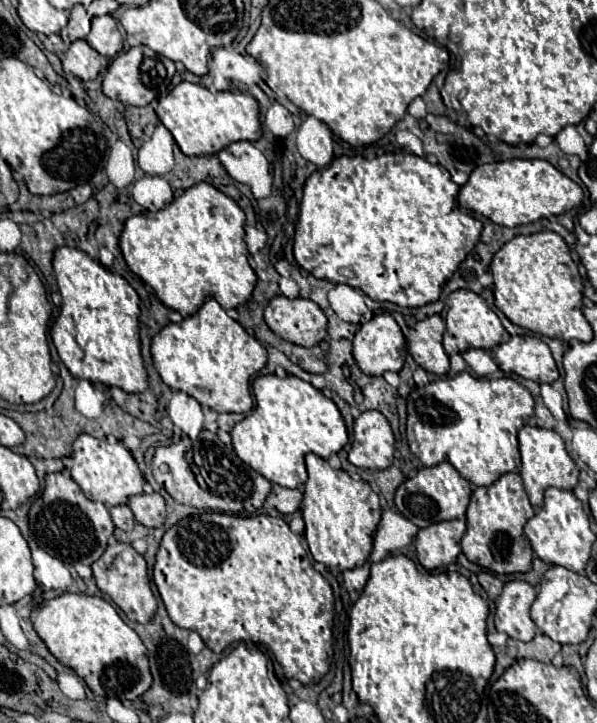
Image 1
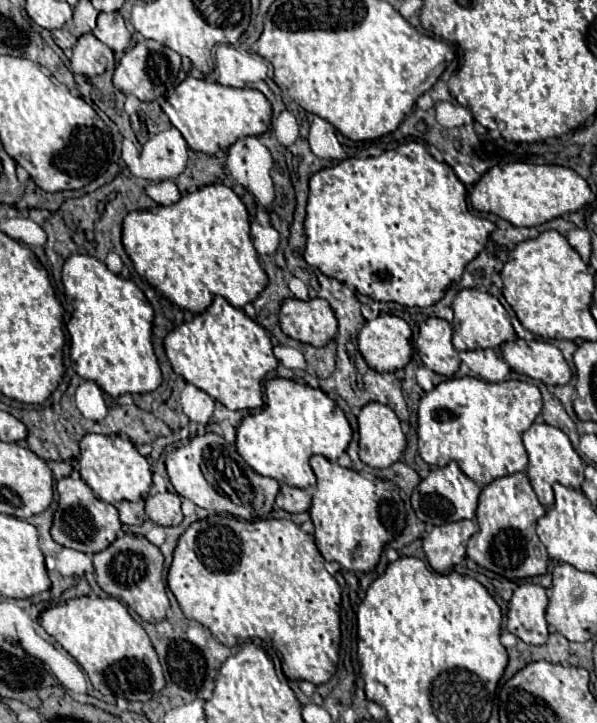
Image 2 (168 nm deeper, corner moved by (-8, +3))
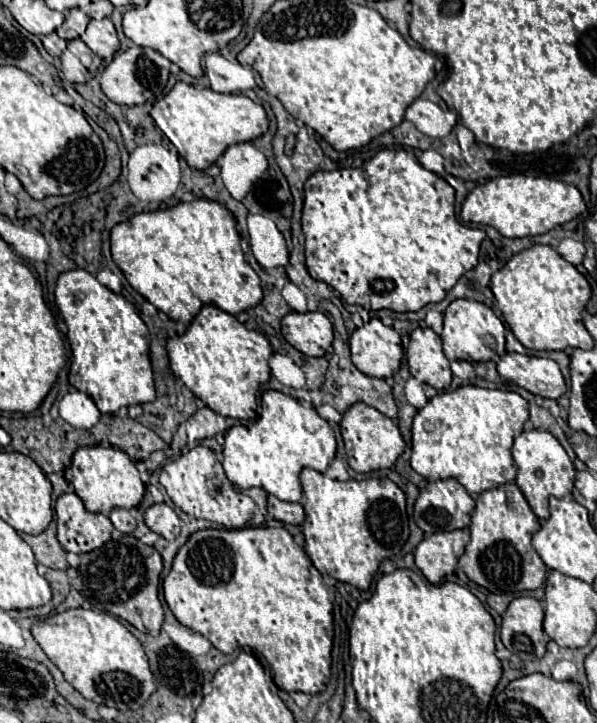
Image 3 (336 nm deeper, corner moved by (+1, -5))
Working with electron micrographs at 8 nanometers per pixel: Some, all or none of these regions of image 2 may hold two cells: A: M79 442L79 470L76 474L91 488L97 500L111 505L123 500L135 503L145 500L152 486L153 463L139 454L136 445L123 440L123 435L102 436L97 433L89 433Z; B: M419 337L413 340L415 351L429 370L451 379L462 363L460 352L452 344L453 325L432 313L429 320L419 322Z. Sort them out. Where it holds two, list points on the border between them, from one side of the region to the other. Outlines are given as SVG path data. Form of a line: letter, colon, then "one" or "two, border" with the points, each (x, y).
A: one
B: one

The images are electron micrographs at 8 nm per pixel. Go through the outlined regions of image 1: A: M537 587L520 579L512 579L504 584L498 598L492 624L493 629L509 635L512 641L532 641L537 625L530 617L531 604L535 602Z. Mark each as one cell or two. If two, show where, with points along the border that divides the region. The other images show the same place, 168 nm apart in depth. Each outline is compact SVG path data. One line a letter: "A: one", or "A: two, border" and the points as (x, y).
A: one

